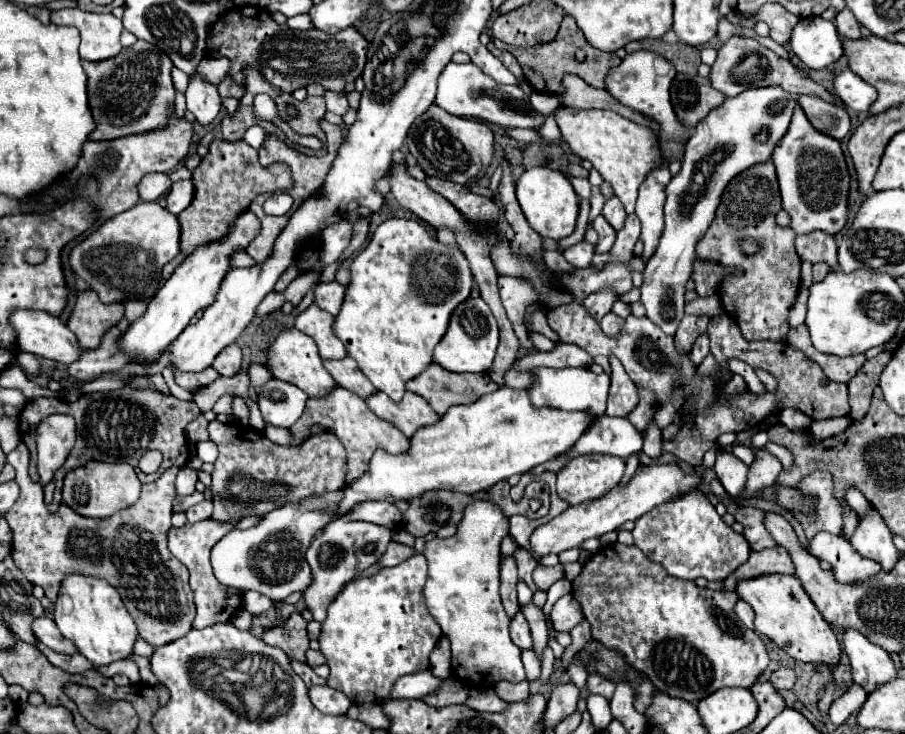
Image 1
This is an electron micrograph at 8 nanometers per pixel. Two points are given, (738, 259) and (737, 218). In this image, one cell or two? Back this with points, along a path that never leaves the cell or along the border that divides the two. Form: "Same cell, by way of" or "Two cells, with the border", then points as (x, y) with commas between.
Same cell, by way of (728, 239)

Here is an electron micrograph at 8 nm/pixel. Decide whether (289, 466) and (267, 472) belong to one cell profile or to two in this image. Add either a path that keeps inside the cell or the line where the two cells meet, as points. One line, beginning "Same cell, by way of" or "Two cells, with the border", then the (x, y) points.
Same cell, by way of (278, 461)

